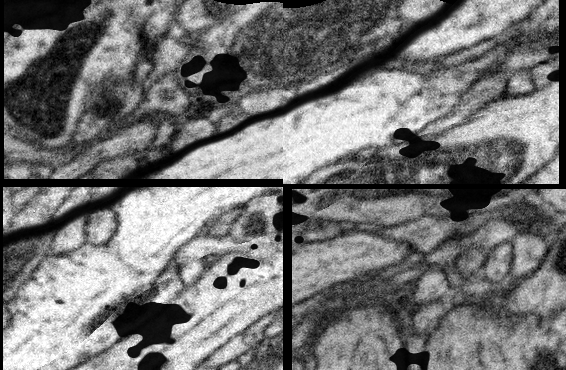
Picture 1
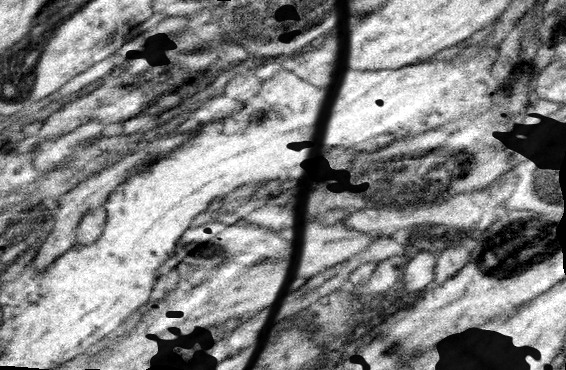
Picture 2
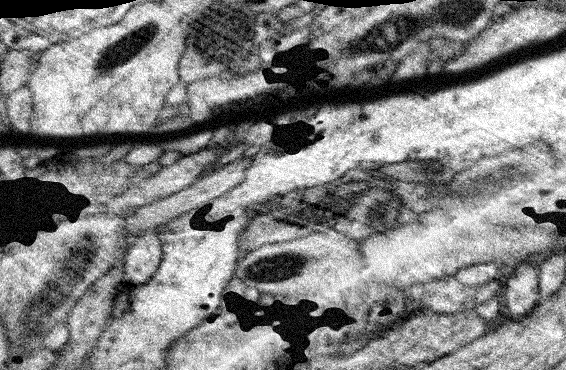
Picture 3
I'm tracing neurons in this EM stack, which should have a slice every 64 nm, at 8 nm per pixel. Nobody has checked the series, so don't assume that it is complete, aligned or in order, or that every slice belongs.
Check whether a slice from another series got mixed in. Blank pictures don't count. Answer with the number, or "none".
none

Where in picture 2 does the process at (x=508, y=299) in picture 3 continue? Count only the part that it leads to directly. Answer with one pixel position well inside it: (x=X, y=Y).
(x=421, y=270)

